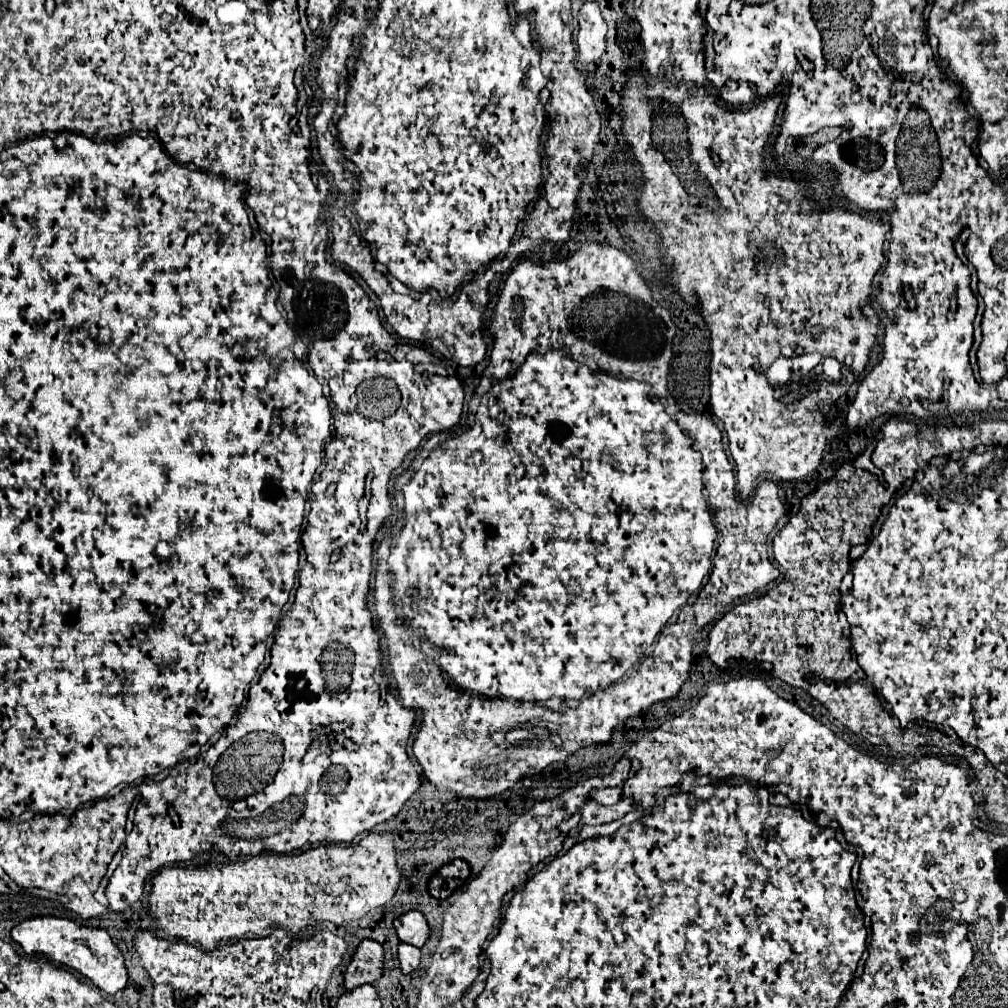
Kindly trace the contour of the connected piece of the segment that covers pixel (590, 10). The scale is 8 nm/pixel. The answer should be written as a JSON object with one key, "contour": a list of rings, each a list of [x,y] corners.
{"contour":[[[585,2],[579,10],[579,36],[577,36],[577,60],[581,64],[597,62],[605,48],[607,24],[603,20],[597,2]]]}

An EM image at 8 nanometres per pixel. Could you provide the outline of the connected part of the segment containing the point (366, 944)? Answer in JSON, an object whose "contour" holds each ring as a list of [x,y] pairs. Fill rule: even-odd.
{"contour":[[[363,940],[351,964],[345,970],[345,990],[373,984],[383,974],[383,946],[375,940]]]}

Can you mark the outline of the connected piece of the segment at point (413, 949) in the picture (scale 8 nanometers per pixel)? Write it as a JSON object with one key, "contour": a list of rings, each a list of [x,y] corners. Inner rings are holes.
{"contour":[[[399,944],[399,960],[401,960],[401,972],[411,974],[419,966],[419,948],[411,944]]]}

